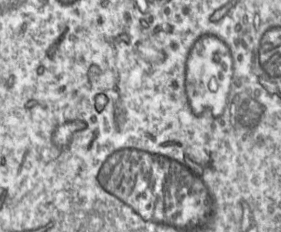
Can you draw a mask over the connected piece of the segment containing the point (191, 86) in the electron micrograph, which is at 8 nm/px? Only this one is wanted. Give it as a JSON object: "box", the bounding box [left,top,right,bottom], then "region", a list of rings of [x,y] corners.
{"box":[185,36,233,116],"region":[[[203,36],[192,46],[186,62],[185,85],[194,114],[219,116],[225,112],[233,76],[233,59],[229,47],[214,36]]]}

